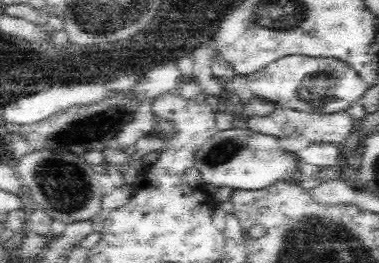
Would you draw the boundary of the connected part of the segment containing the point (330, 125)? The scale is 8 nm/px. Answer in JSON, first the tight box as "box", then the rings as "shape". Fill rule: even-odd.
{"box":[245,107,356,143],"shape":[[[277,107],[267,117],[255,115],[255,117],[247,117],[245,120],[247,127],[255,133],[272,135],[277,138],[301,139],[303,137],[311,143],[341,143],[353,133],[353,129],[355,129],[353,123],[356,121],[345,111],[307,113],[281,107]]]}

